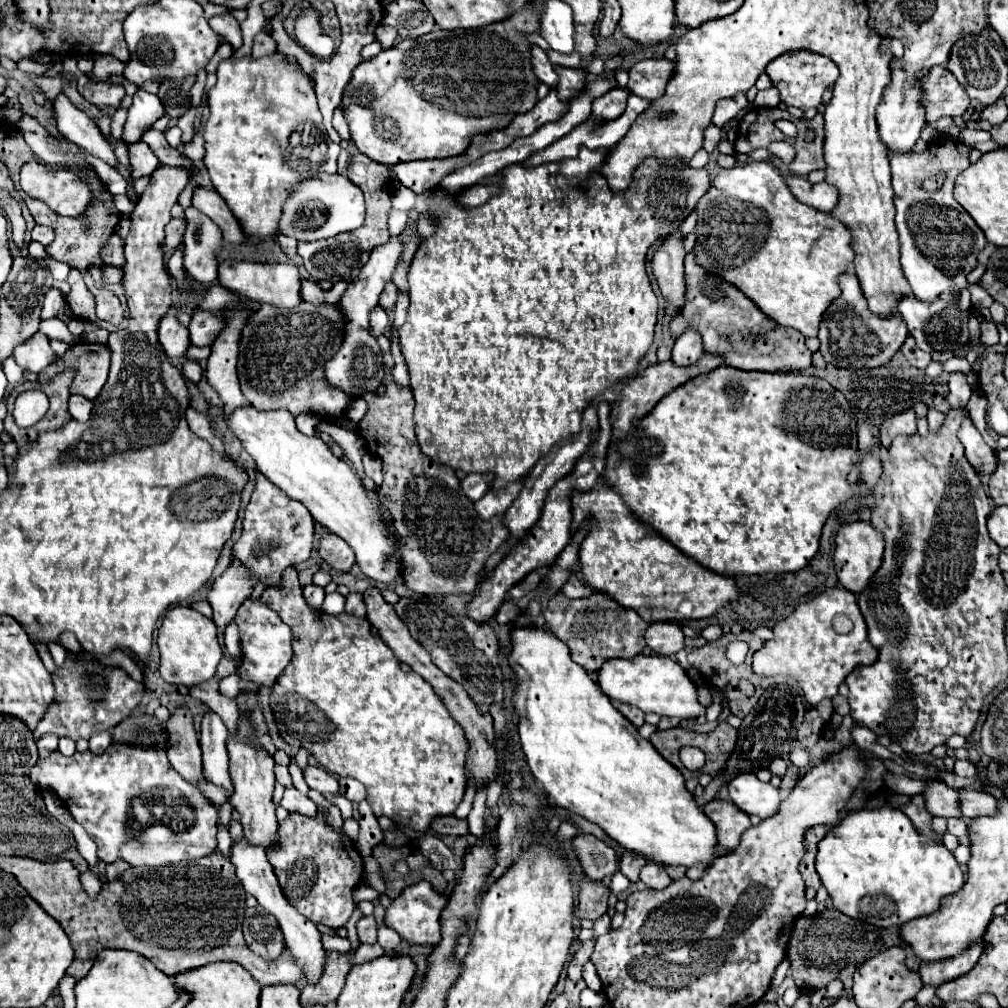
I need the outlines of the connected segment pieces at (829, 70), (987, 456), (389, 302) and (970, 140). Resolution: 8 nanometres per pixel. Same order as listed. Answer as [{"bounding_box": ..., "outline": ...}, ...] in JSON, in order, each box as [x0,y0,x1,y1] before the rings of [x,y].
[{"bounding_box":[765,51,839,111],"outline":[[[787,51],[769,63],[765,73],[769,75],[773,87],[779,91],[781,101],[787,105],[795,105],[803,111],[817,109],[821,105],[823,91],[829,89],[839,77],[839,69],[831,63],[831,59],[811,51]]]},{"bounding_box":[957,419,997,477],"outline":[[[971,419],[963,421],[963,425],[957,431],[957,435],[959,435],[959,441],[965,447],[965,457],[973,465],[973,469],[981,477],[989,477],[997,467],[997,457],[995,457],[993,449],[981,437],[977,427],[971,423]]]},{"bounding_box":[379,281,397,311],"outline":[[[387,281],[385,291],[381,293],[379,305],[381,305],[385,311],[389,311],[389,309],[395,309],[395,301],[397,301],[397,287],[393,285],[393,281]]]},{"bounding_box":[959,128,991,148],"outline":[[[963,128],[959,135],[959,141],[968,144],[972,148],[979,142],[984,142],[991,139],[991,135],[988,131]]]}]

